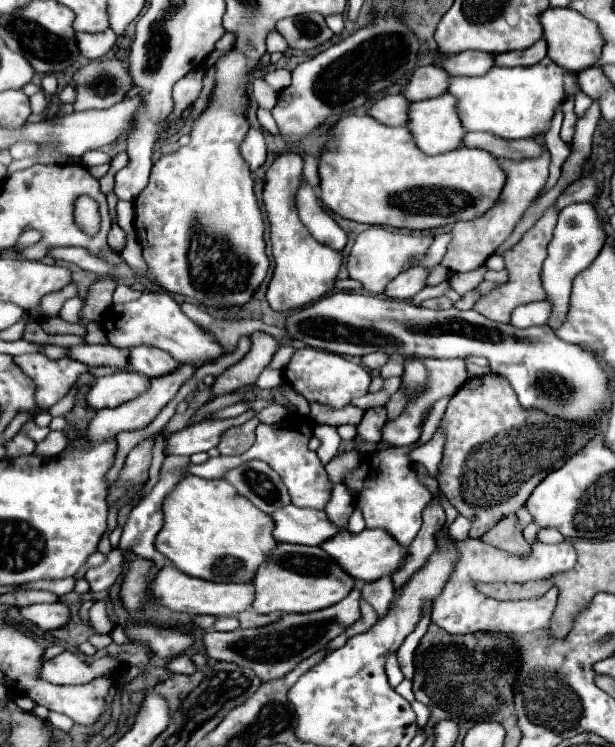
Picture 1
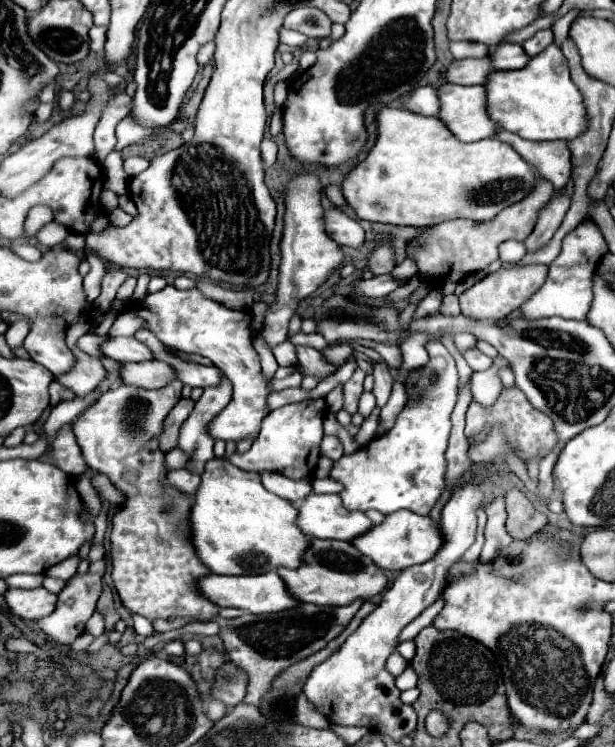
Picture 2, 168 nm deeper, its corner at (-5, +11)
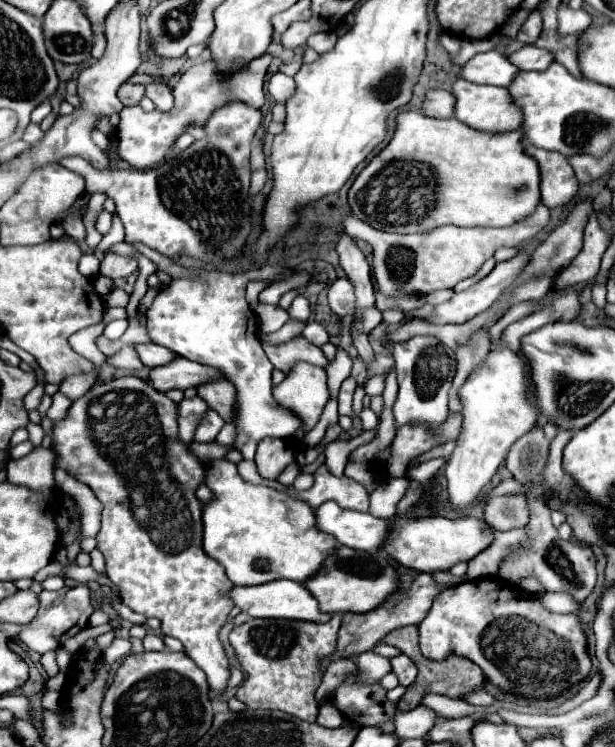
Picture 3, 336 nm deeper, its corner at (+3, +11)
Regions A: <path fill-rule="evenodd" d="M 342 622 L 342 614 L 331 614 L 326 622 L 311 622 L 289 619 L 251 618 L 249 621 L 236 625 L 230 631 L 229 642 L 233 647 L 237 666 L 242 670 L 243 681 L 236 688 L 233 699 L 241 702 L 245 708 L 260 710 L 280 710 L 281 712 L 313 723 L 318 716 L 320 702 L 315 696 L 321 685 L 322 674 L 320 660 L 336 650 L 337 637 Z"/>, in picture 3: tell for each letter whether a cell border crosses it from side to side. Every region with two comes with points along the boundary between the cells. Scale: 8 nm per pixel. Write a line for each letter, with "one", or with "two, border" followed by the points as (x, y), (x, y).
A: one

